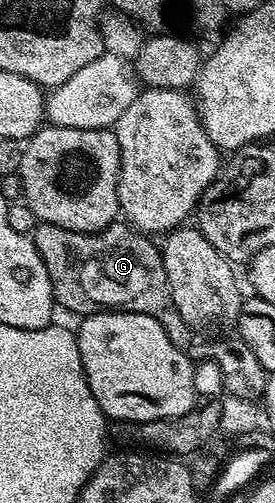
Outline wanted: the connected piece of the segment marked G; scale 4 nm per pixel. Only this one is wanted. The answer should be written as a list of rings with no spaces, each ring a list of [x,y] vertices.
[[[114,222],[108,224],[105,228],[102,228],[99,232],[72,232],[71,230],[67,230],[66,228],[60,228],[59,226],[55,226],[54,224],[42,224],[38,223],[36,225],[37,229],[34,232],[31,232],[31,239],[33,245],[35,246],[35,250],[39,250],[39,258],[43,258],[43,266],[47,266],[47,274],[51,278],[51,286],[53,287],[53,299],[56,301],[58,305],[61,304],[66,308],[69,312],[77,312],[81,308],[81,296],[86,300],[87,303],[93,304],[89,306],[96,306],[101,310],[116,310],[119,312],[134,312],[135,314],[147,314],[151,318],[155,318],[160,322],[163,326],[163,330],[166,334],[171,338],[171,342],[177,348],[182,350],[192,349],[195,343],[195,330],[191,327],[187,322],[183,320],[181,315],[179,314],[179,310],[175,310],[175,302],[173,301],[173,295],[171,294],[171,286],[167,282],[167,270],[163,266],[163,262],[161,261],[161,249],[155,243],[152,244],[150,237],[146,235],[146,233],[138,232],[136,228],[133,227],[132,224],[128,222]]]

